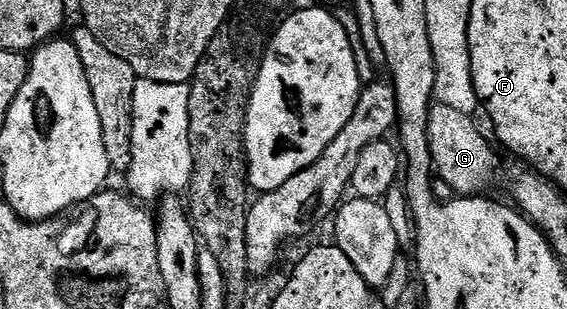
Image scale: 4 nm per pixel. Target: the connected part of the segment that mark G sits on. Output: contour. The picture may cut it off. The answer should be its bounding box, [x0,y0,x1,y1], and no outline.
[427,103,496,197]

